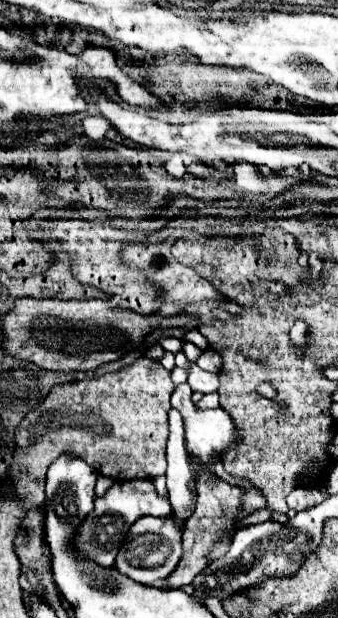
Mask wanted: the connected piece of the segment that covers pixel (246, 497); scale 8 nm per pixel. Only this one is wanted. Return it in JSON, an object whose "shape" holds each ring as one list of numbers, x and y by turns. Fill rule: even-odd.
{"shape":[[241,488,241,490,243,490,243,504,241,504,241,510,239,510,237,518,235,518,235,526,241,526,243,520,245,520,249,514,253,514,253,512,257,512,257,510,263,510,263,508,267,506,265,496,259,494,257,488]]}

